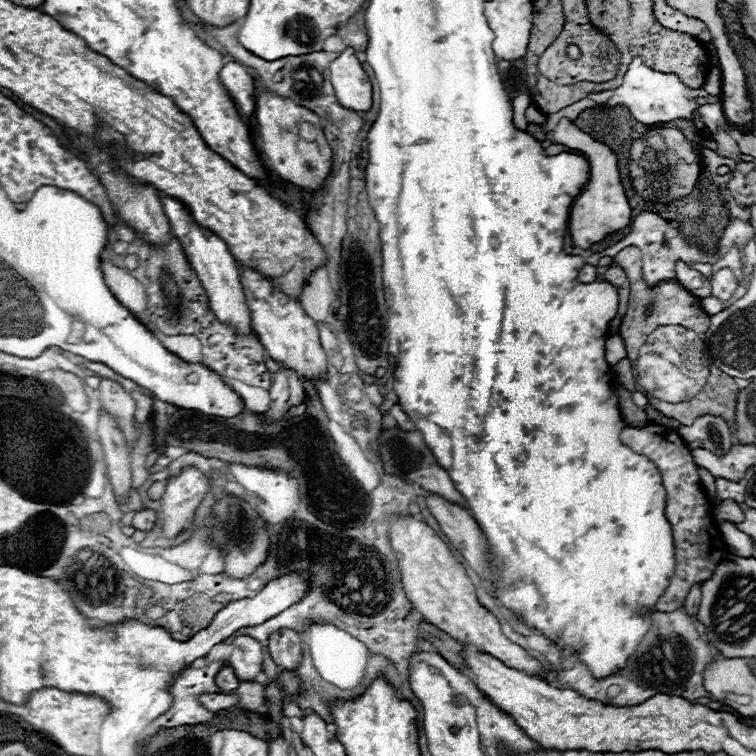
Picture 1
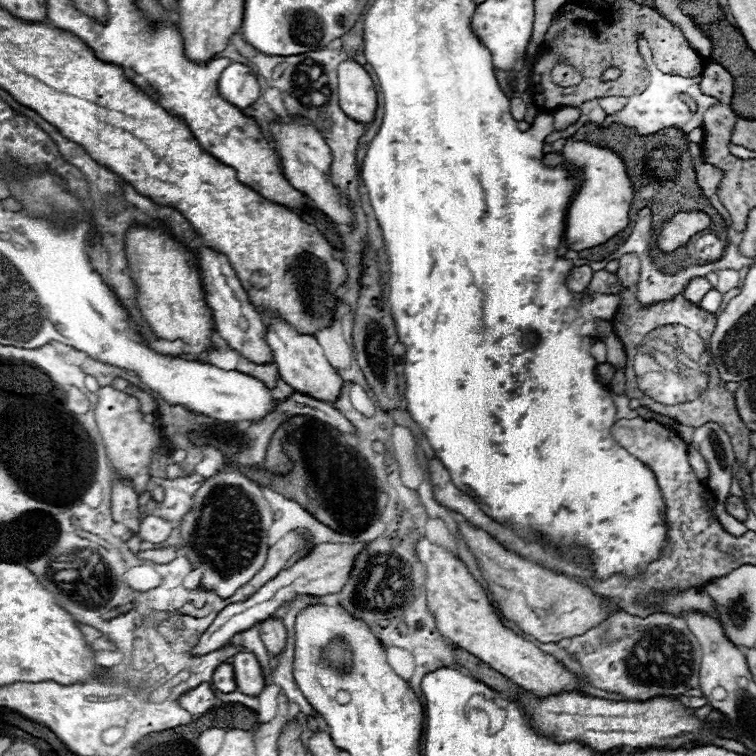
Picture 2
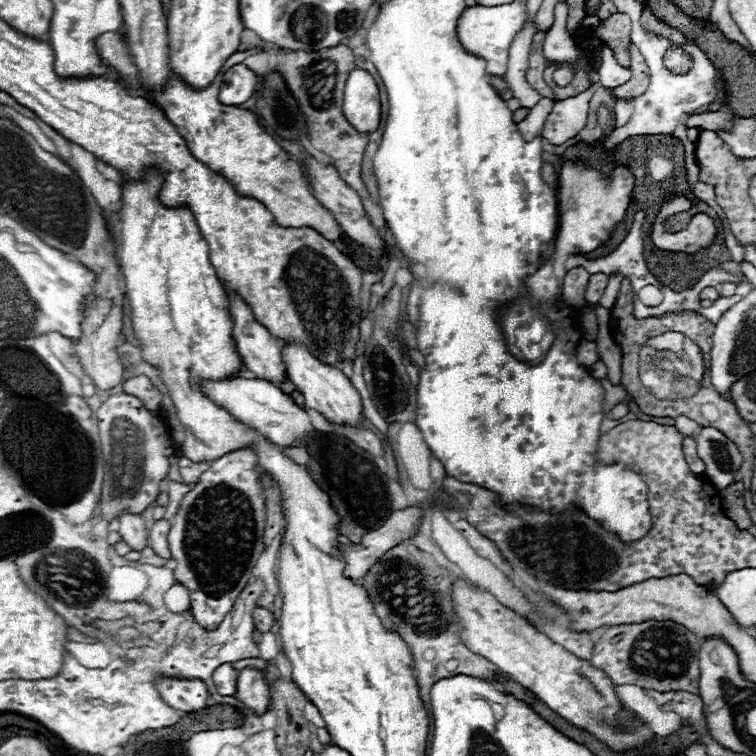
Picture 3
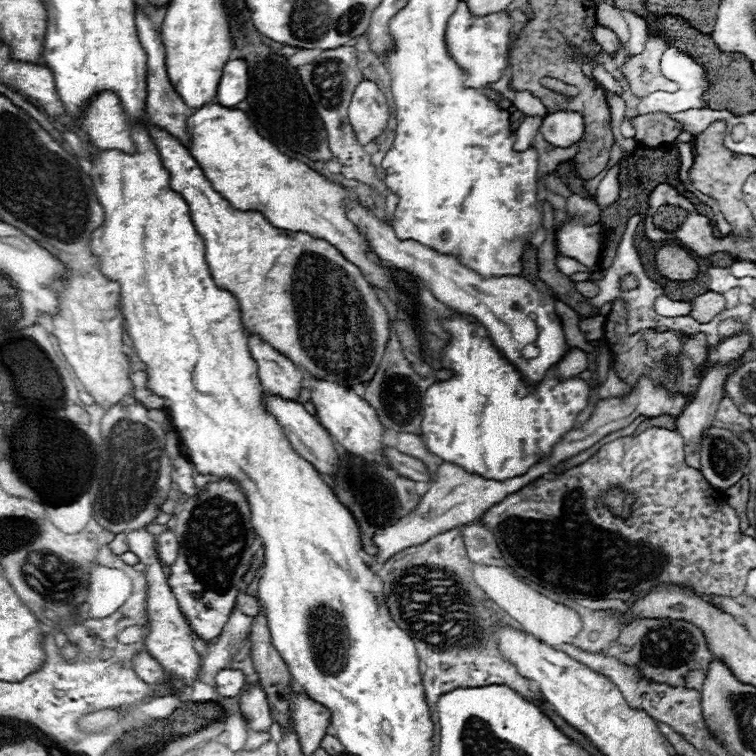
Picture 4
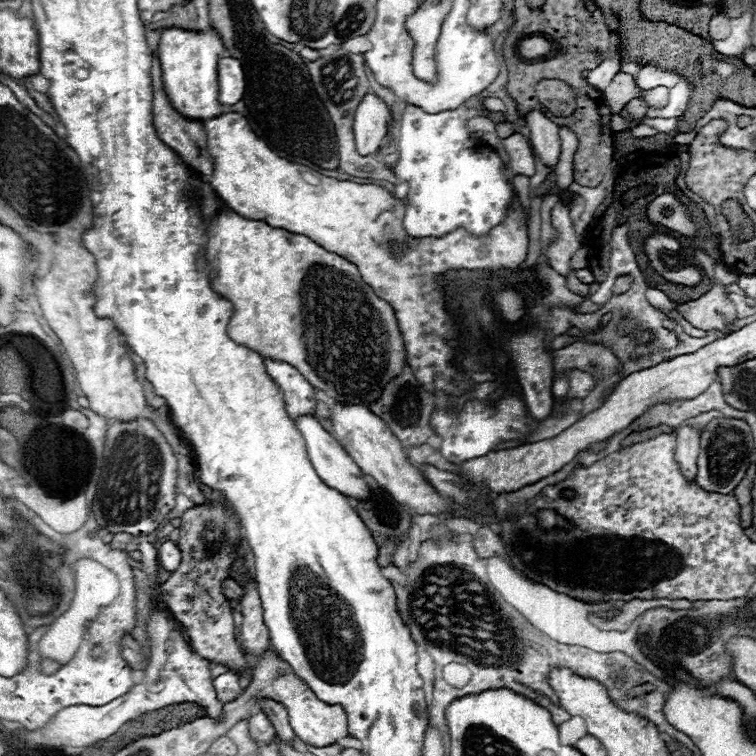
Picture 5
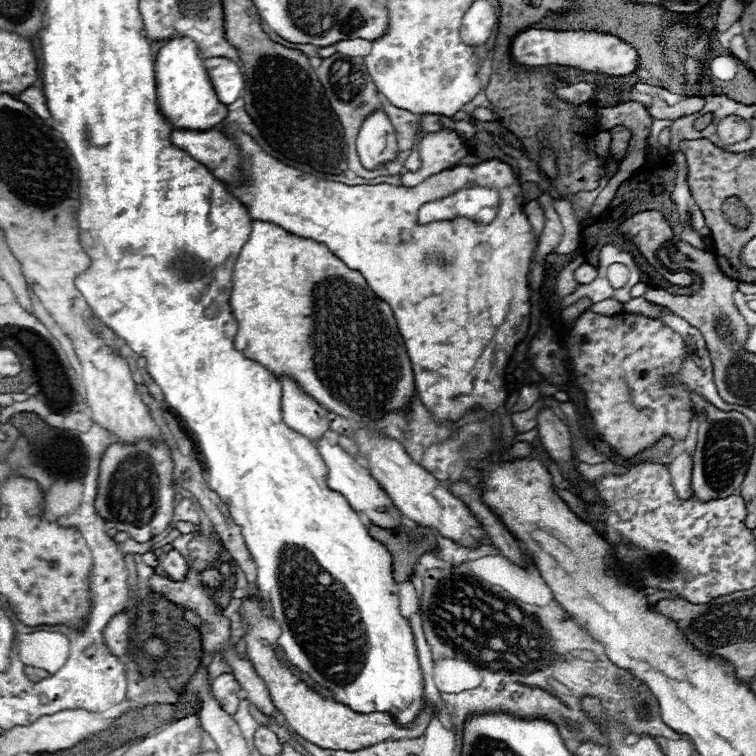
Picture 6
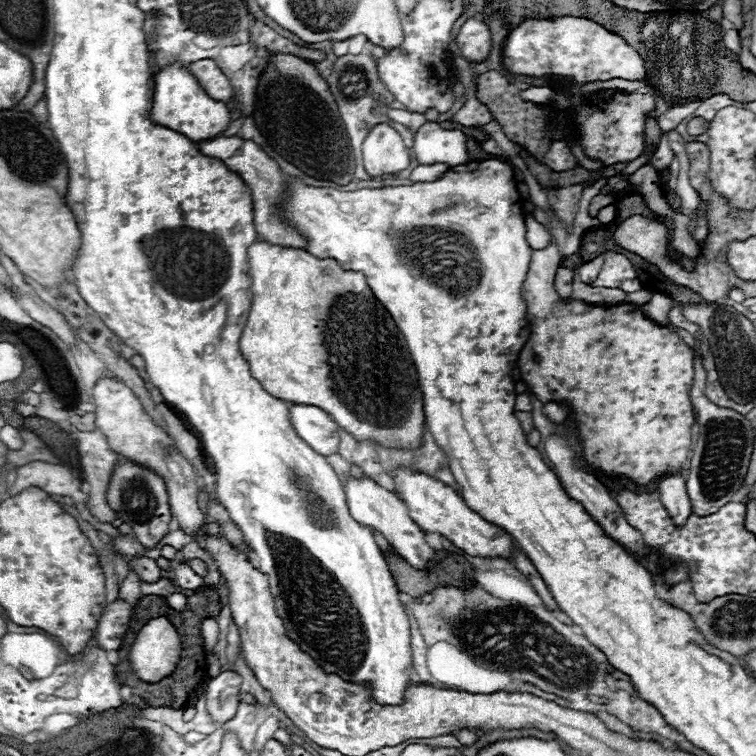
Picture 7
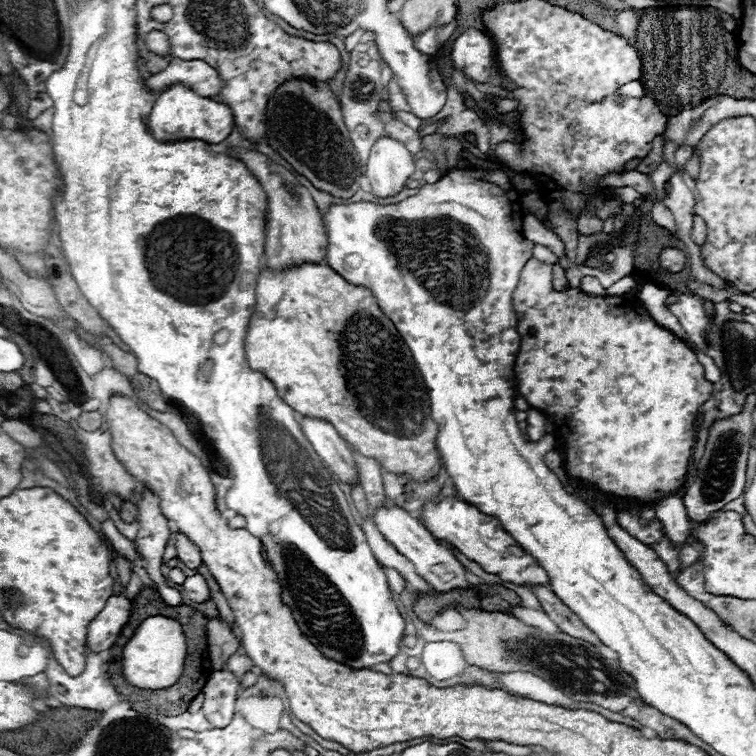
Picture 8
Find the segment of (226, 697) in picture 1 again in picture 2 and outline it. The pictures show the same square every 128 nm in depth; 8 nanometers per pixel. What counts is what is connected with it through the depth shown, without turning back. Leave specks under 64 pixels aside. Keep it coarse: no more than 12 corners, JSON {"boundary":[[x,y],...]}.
{"boundary":[[200,684],[178,698],[178,704],[204,714],[216,706],[210,684]]}

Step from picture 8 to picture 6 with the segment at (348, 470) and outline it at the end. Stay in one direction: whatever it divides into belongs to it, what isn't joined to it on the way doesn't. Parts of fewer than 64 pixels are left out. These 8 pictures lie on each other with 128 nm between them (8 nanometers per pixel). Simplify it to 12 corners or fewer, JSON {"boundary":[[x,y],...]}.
{"boundary":[[282,380],[282,414],[314,444],[330,430],[326,408]]}

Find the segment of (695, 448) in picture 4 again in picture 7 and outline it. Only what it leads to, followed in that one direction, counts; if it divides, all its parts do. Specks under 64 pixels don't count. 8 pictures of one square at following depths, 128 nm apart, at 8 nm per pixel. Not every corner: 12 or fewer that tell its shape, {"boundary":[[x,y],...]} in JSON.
{"boundary":[[684,474],[662,478],[658,492],[676,526],[692,514]]}

